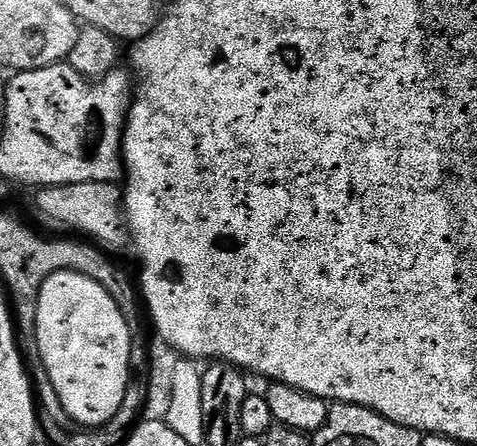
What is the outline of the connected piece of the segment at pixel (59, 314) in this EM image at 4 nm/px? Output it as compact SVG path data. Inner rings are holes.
M74 269L54 272L41 285L35 337L43 369L70 422L83 427L110 424L133 378L133 332L107 288Z

